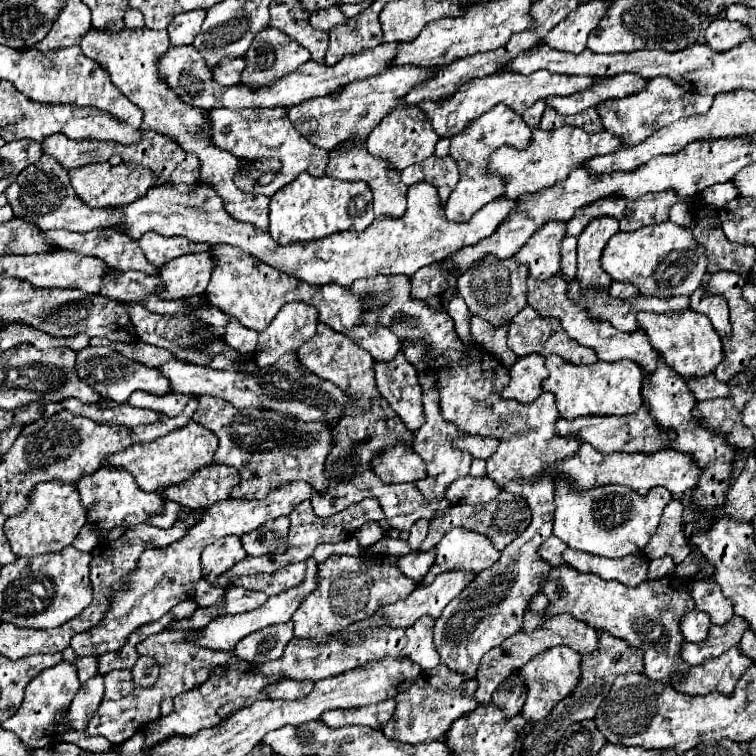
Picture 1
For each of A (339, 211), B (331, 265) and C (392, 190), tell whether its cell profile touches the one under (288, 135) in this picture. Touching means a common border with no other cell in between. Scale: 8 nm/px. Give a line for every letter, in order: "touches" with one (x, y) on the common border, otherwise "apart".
A: touches (295, 179)
B: apart
C: touches (327, 162)

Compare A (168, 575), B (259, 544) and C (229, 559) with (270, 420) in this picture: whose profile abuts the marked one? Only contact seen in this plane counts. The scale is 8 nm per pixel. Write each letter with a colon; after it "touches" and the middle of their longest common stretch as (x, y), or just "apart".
A: touches (273, 489)
B: apart
C: apart

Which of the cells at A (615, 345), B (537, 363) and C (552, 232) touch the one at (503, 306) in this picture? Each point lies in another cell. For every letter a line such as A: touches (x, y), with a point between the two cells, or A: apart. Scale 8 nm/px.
A: touches (526, 290)
B: apart
C: touches (523, 263)

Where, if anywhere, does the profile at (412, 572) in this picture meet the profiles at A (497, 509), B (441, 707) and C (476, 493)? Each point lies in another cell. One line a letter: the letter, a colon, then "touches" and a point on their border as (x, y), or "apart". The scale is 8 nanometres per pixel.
A: touches (425, 551)
B: apart
C: apart

